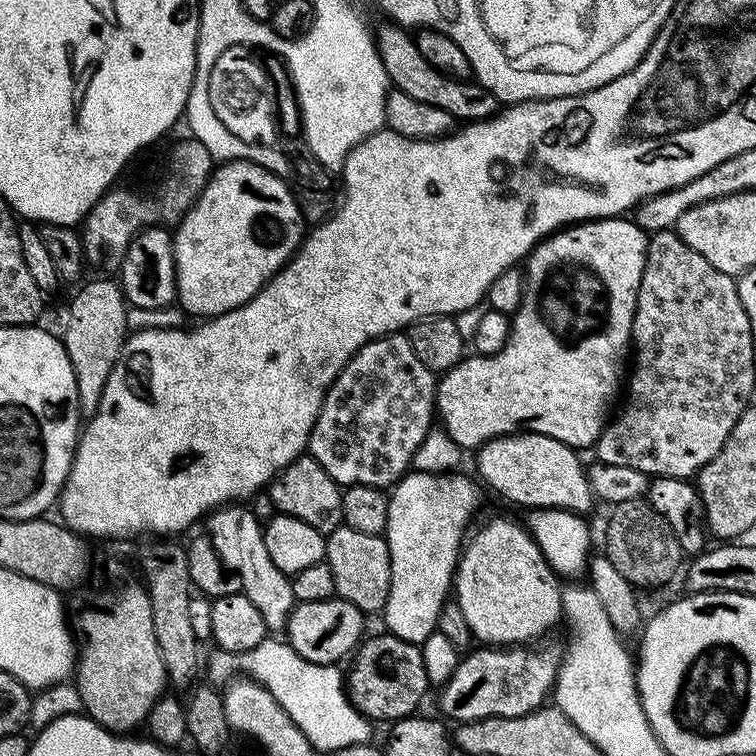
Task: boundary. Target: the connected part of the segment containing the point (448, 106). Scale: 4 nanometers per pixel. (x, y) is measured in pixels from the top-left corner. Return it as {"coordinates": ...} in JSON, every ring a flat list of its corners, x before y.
{"coordinates":[[387,22,374,32,376,49,382,58,382,66,388,75,389,85,395,91,402,94,410,94,410,98,417,99,418,102,426,102,429,106,438,106,438,110,446,110,458,122,471,122,474,120,485,120,496,115,502,107,502,102,490,94,488,88,483,88,481,84,475,82,465,82,455,80,430,66,426,58,422,58,415,39,411,35,407,36,403,27,395,23]]}

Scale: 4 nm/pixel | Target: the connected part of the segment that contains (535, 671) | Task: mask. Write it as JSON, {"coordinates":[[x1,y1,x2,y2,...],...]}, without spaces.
{"coordinates":[[543,644,480,646,467,653,457,663,454,674,450,674,442,686,443,715,449,721,452,719,452,722,469,724,482,718,518,718,522,714,530,714,536,708,545,707,556,685,562,652,552,644]]}

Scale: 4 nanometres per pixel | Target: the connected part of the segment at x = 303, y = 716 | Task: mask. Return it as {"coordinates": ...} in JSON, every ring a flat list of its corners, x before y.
{"coordinates":[[266,638,258,642,254,650,216,650,213,653,206,660,209,681,227,682,237,674,257,680,266,690,270,690,270,694,274,694,274,702,278,702,278,706,282,706,282,710,290,714,290,718,300,727,302,734,306,734,317,753,330,754,334,750,342,750,355,744,367,744,373,739,373,725,355,704,348,701,346,680,337,665,306,662,306,658,302,658,280,638]]}

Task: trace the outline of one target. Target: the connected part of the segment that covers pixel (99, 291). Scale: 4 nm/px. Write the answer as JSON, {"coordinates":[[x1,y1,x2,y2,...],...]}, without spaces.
{"coordinates":[[110,278,100,279,104,280,92,280,75,294,68,308,64,332,62,331,64,349,74,366,80,414,84,418,91,418,97,412,106,379,124,348,130,330,128,304,119,283]]}

